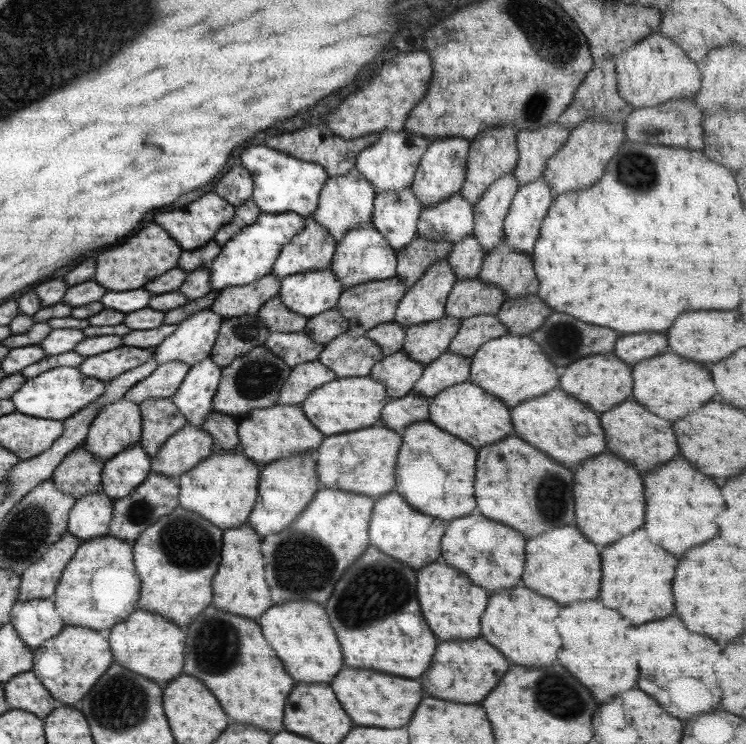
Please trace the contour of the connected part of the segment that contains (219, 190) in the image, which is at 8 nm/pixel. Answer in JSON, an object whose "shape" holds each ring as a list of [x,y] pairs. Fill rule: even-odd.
{"shape":[[[233,166],[221,180],[215,184],[213,192],[229,202],[231,206],[239,206],[253,195],[253,179],[241,166]]]}

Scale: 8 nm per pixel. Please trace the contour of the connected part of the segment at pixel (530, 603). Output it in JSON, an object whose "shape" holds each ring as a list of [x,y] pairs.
{"shape":[[[520,583],[511,590],[503,590],[499,594],[489,596],[487,610],[481,616],[481,636],[491,646],[495,646],[505,658],[519,666],[549,666],[555,660],[555,654],[561,646],[559,634],[553,626],[557,610],[559,606],[553,600],[533,594],[533,590]]]}

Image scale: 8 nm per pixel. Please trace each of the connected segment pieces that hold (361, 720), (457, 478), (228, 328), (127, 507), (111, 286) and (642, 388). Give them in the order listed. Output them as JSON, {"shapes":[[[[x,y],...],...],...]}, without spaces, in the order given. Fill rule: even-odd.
{"shapes":[[[[341,668],[331,682],[333,694],[345,714],[357,726],[377,726],[377,728],[399,728],[409,722],[415,706],[421,700],[421,688],[413,680],[395,678],[389,674],[377,674],[373,670],[353,670]]],[[[429,420],[409,424],[402,431],[401,436],[401,447],[399,447],[394,464],[395,492],[399,493],[409,506],[413,506],[415,511],[444,522],[459,518],[459,516],[467,516],[469,512],[475,512],[476,502],[473,498],[475,450],[469,444],[465,444],[437,428]],[[411,450],[417,450],[417,452],[411,454]],[[413,456],[415,458],[423,458],[423,456],[433,458],[429,464],[439,470],[431,470],[431,474],[427,470],[405,470],[405,468],[417,468],[415,460],[409,460]]],[[[241,315],[223,319],[212,346],[209,359],[219,368],[229,365],[235,358],[262,345],[269,331],[259,315]]],[[[150,472],[129,495],[112,502],[112,516],[107,534],[132,545],[139,534],[143,533],[143,530],[178,506],[178,492],[179,487],[176,479]]],[[[149,224],[135,236],[127,238],[127,242],[123,242],[121,246],[115,246],[99,254],[93,280],[105,290],[113,290],[113,292],[135,290],[135,288],[141,288],[145,280],[153,280],[159,274],[173,268],[177,264],[177,258],[181,256],[181,251],[181,248],[177,248],[177,243],[171,240],[171,236],[167,236],[165,230],[161,230],[155,224]]],[[[665,352],[661,356],[653,356],[649,360],[641,360],[632,366],[633,392],[630,394],[632,400],[645,406],[651,414],[657,414],[665,420],[677,420],[693,410],[697,410],[703,402],[707,402],[715,388],[711,384],[709,370],[705,370],[697,362],[689,362],[687,358],[673,352]]]]}

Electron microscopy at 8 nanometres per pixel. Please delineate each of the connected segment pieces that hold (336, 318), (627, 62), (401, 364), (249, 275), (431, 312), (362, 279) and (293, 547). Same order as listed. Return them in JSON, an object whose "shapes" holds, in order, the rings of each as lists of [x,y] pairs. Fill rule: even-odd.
{"shapes":[[[[335,308],[323,311],[315,316],[309,317],[307,324],[302,330],[309,339],[325,346],[331,339],[345,333],[347,321],[341,317]]],[[[651,33],[612,57],[619,97],[631,108],[652,107],[671,99],[693,97],[700,89],[700,72],[683,50],[663,33]]],[[[401,350],[382,357],[373,365],[368,376],[385,388],[387,397],[396,400],[412,391],[413,384],[420,378],[423,368],[423,365],[409,359]]],[[[295,212],[261,213],[257,221],[234,234],[221,247],[217,257],[209,263],[209,284],[212,290],[220,291],[228,286],[248,285],[271,273],[281,247],[291,241],[301,229],[303,229],[303,216]]],[[[446,259],[431,263],[399,299],[393,321],[406,328],[445,316],[446,298],[456,280]]],[[[369,221],[361,225],[353,225],[345,232],[343,238],[336,242],[329,269],[333,271],[337,281],[341,282],[343,289],[349,289],[369,281],[395,277],[396,253],[375,229],[372,221]]],[[[320,486],[299,517],[285,529],[261,538],[263,578],[269,587],[272,604],[303,598],[325,604],[335,580],[368,546],[368,524],[373,499],[339,489]]]]}

